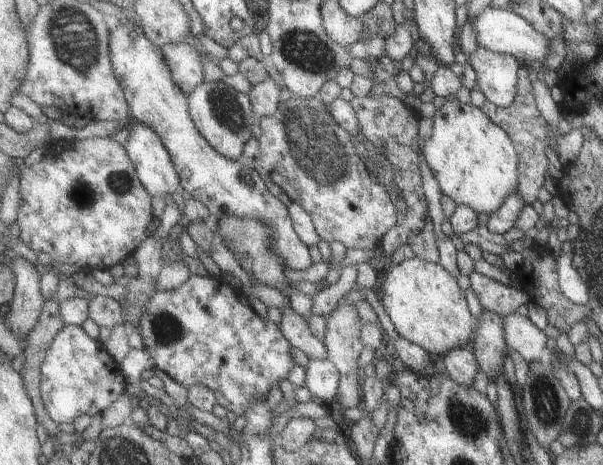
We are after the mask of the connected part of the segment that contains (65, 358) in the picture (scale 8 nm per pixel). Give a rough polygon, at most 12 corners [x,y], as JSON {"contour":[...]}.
{"contour":[[83,326],[49,346],[42,398],[62,428],[125,393],[119,362]]}

